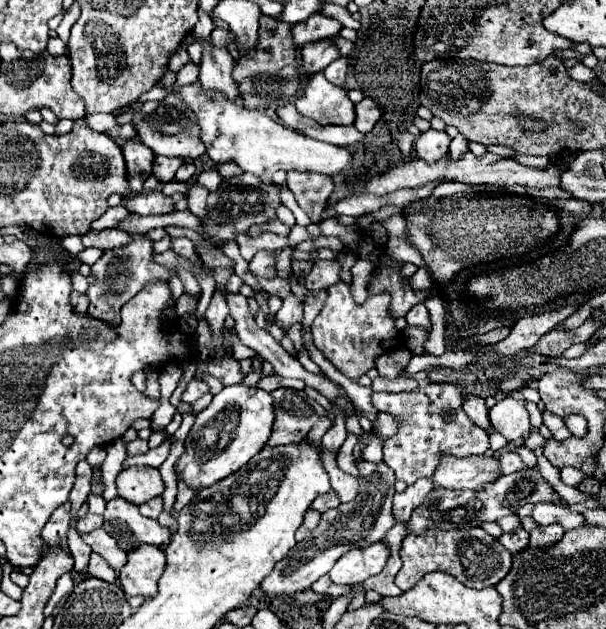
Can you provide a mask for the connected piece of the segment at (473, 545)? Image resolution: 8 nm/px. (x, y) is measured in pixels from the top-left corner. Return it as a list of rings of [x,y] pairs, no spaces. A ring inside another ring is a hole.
[[[481,527],[451,529],[451,531],[423,531],[419,535],[409,535],[401,547],[403,567],[395,577],[395,585],[401,591],[411,589],[423,575],[431,571],[441,571],[455,577],[459,583],[471,589],[485,589],[497,585],[511,569],[513,555],[487,531]]]

